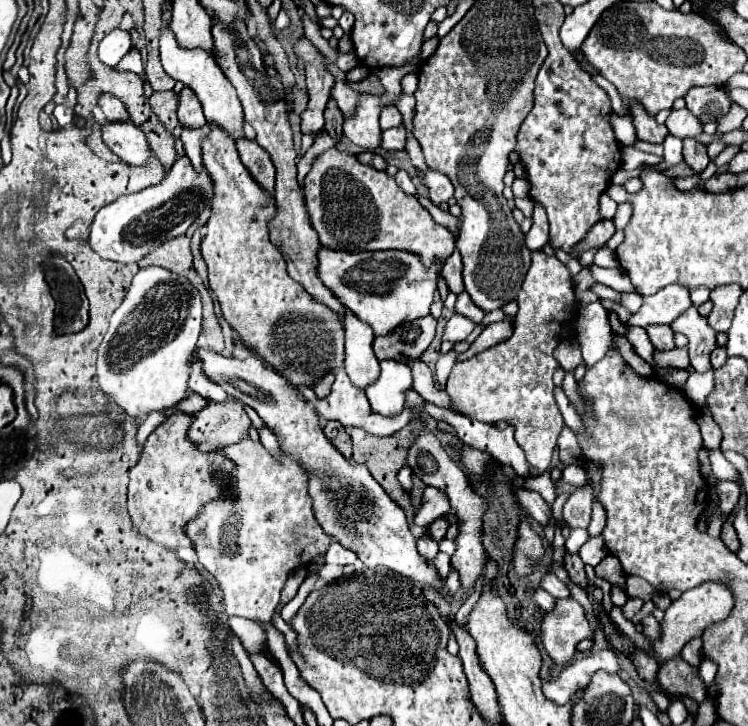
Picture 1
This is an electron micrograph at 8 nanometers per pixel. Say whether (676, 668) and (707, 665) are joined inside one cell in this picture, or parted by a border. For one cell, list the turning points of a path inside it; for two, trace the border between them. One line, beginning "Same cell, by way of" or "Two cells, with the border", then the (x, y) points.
Two cells, with the border (698, 667), (699, 677), (701, 677), (702, 682), (704, 683), (704, 686), (706, 687), (707, 691)

